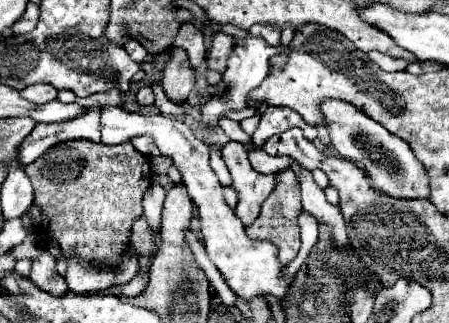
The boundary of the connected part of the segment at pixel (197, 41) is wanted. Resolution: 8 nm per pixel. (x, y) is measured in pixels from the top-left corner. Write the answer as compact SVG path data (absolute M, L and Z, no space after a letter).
M184 24L182 30L178 32L178 40L174 40L172 48L180 46L188 52L190 58L190 66L194 70L200 68L200 64L206 62L206 42L204 42L204 34L202 30L196 30L194 24Z

